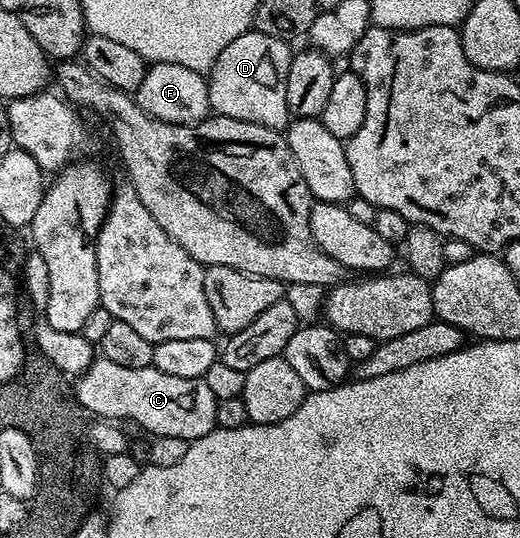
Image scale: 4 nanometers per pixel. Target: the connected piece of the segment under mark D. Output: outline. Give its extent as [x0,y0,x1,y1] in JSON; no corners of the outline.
[206,31,292,130]

